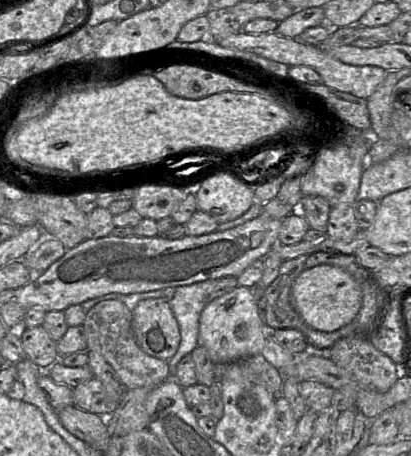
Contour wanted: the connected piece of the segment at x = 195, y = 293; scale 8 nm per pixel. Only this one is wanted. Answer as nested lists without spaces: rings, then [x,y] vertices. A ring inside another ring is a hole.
[[[210,279],[191,285],[176,287],[174,297],[169,301],[181,333],[179,348],[176,354],[168,360],[170,378],[175,372],[179,361],[199,345],[200,314],[208,304],[208,295],[217,282],[218,280]]]

